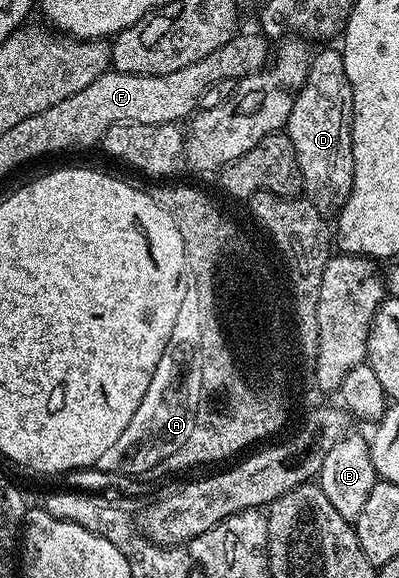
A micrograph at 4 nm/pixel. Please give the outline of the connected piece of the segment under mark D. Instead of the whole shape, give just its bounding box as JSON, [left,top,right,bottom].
[284,46,354,214]

